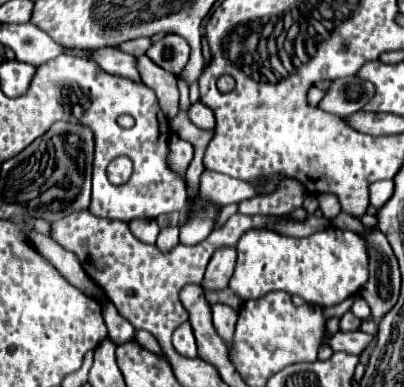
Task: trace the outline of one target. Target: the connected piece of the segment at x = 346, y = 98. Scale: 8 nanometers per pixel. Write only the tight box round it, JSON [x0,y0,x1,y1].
[319,77,375,117]

